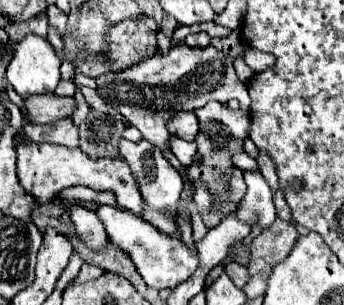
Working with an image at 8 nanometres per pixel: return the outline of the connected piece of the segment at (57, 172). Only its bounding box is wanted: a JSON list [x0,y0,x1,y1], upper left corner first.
[16,142,142,216]

